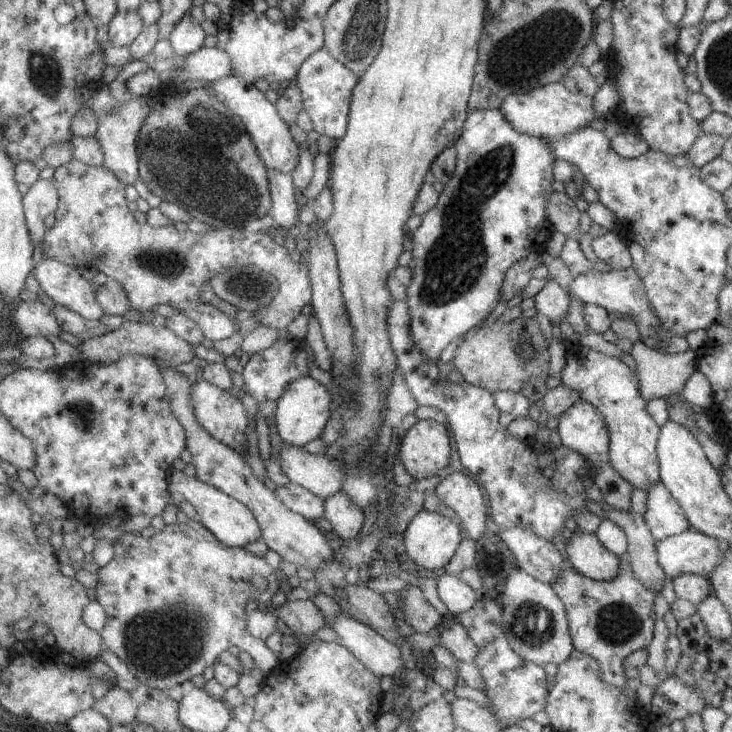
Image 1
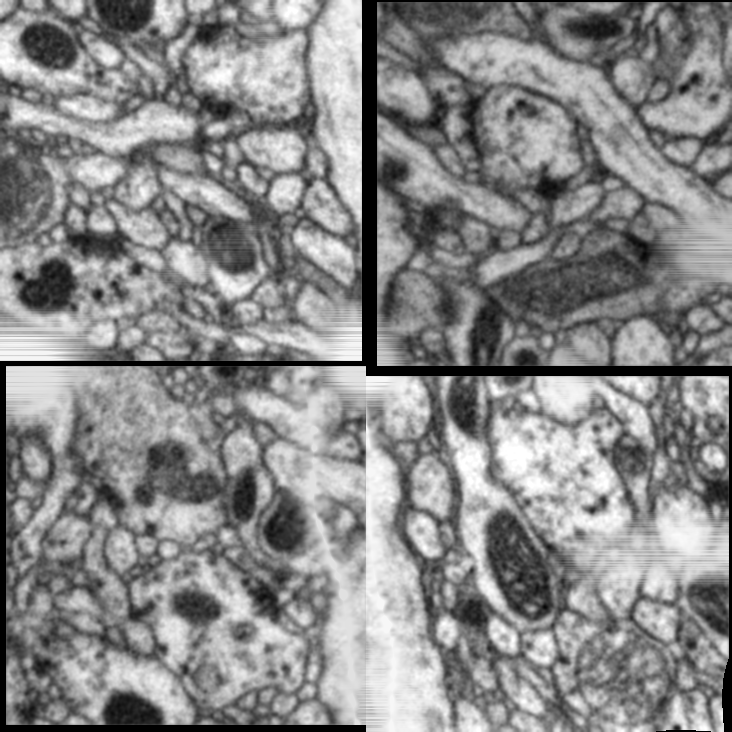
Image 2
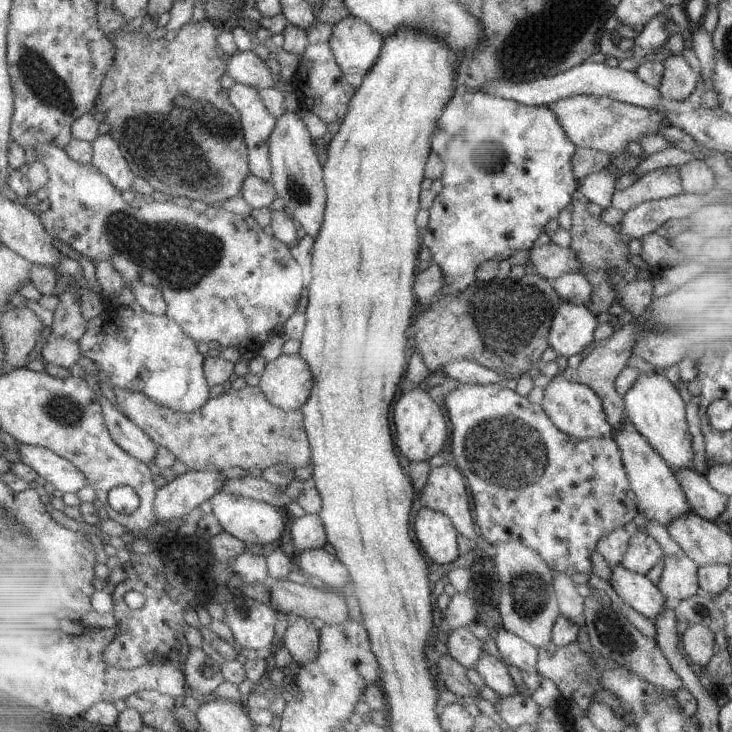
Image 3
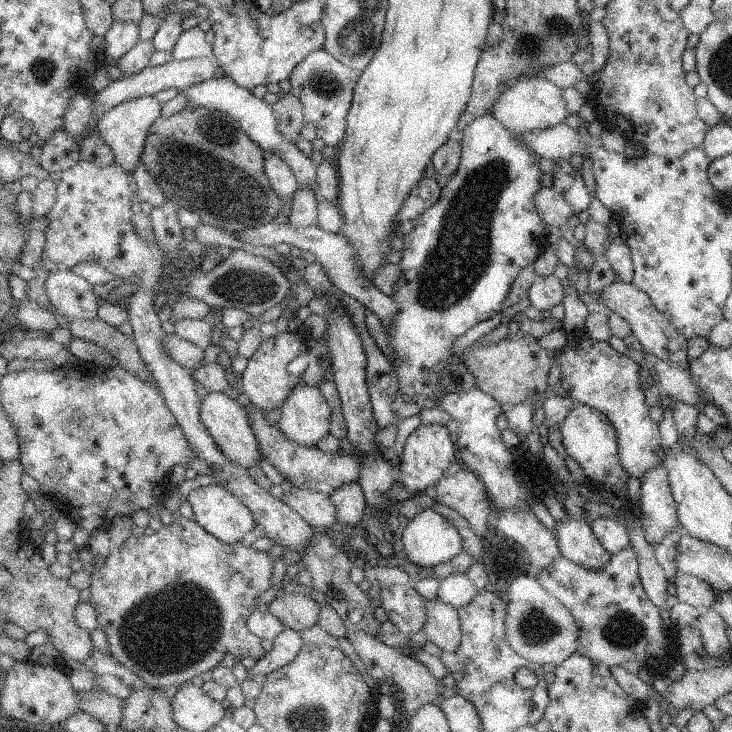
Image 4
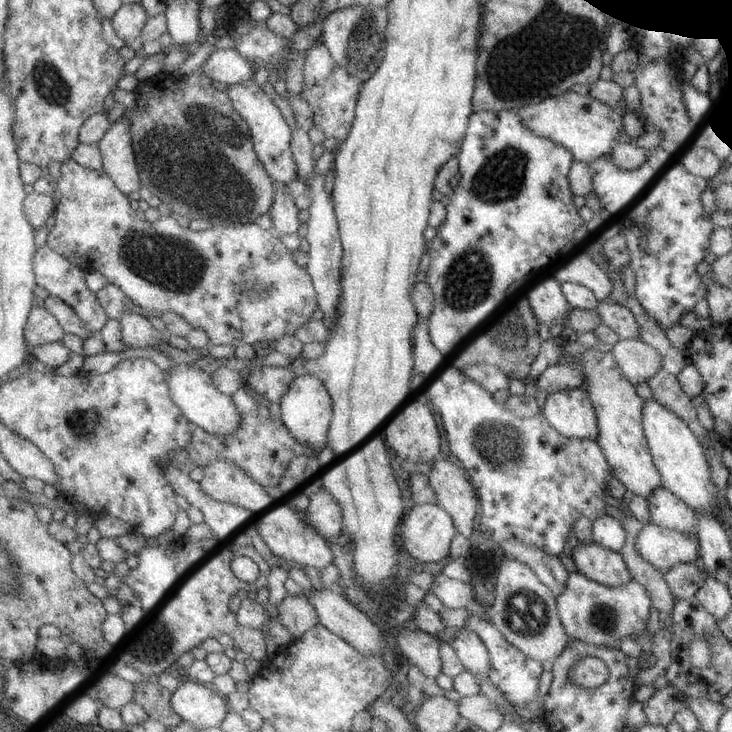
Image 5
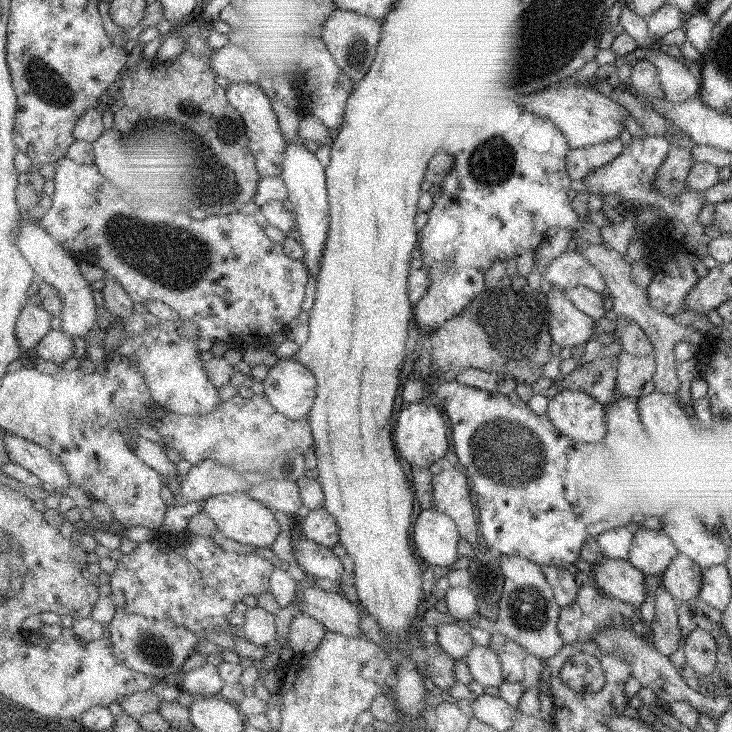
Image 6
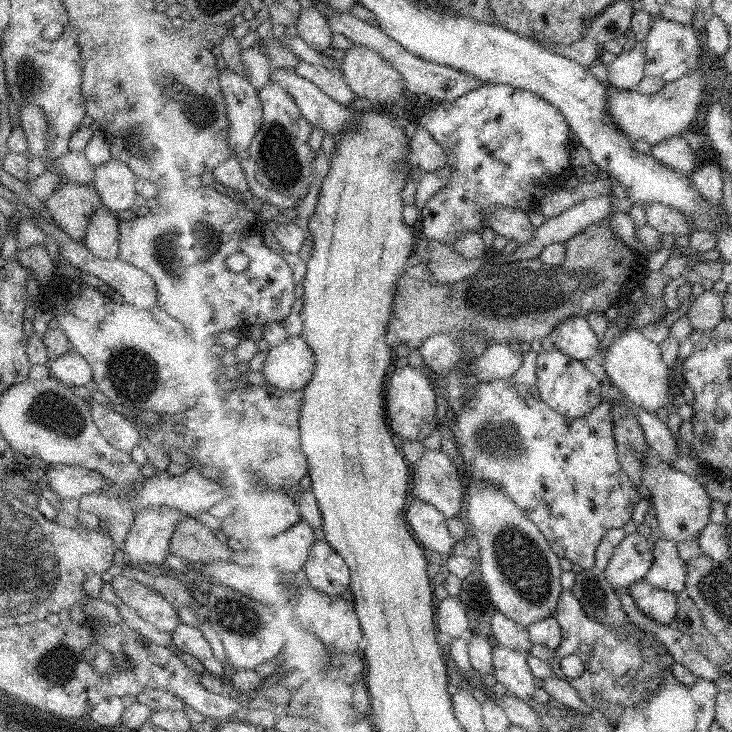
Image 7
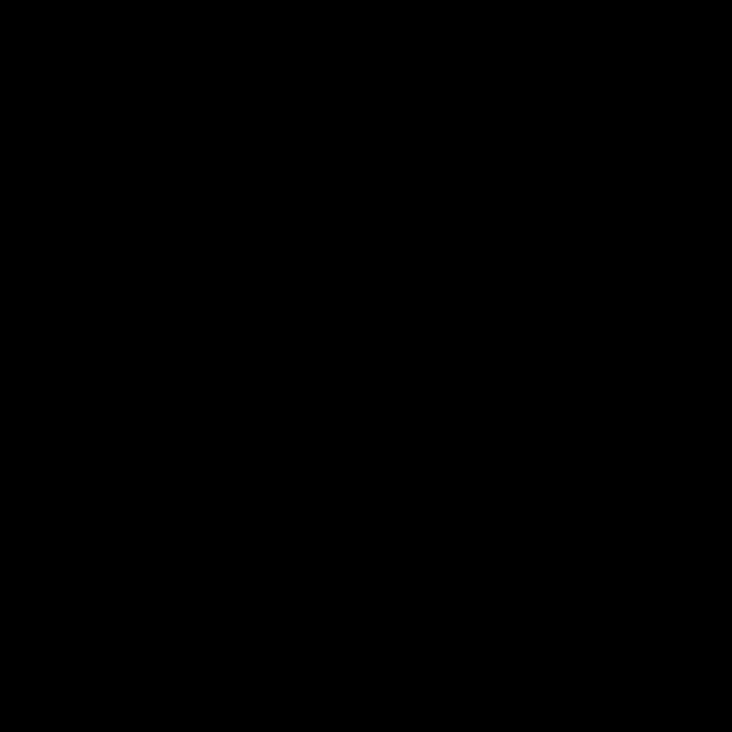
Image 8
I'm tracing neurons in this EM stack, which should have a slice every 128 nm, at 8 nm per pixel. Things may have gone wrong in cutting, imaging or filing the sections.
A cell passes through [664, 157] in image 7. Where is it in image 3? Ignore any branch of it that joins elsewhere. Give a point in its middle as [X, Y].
[697, 177]

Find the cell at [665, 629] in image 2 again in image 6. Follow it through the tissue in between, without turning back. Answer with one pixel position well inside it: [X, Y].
[616, 578]

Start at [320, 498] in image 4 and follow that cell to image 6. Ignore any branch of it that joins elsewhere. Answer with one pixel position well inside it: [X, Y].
[281, 495]

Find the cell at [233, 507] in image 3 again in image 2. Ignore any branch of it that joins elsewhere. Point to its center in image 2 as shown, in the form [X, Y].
[285, 150]

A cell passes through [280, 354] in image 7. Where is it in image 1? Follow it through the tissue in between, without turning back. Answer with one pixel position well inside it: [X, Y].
[303, 415]

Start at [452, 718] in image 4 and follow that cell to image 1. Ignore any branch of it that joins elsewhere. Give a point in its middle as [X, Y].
[469, 714]

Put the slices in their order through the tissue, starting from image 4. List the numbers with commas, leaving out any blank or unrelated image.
4, 1, 5, 6, 3, 7, 2

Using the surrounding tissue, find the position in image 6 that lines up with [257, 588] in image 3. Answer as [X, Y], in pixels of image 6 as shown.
[257, 588]

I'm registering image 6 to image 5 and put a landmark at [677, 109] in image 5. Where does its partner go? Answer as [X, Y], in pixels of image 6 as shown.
[665, 96]

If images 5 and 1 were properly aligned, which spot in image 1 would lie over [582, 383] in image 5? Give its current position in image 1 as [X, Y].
[592, 393]

